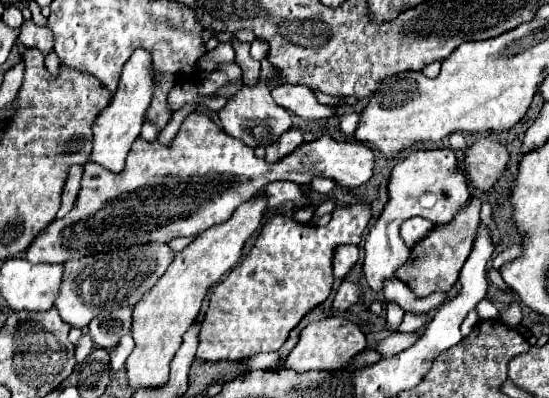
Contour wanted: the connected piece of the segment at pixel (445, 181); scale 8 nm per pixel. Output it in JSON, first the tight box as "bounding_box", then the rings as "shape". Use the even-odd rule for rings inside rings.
{"bounding_box":[364,149,468,291],"shape":[[[452,149],[410,151],[410,155],[392,169],[388,179],[388,203],[364,237],[364,275],[368,285],[374,291],[382,291],[382,281],[394,279],[394,271],[408,261],[410,251],[400,237],[400,227],[406,219],[420,215],[430,219],[434,225],[446,223],[468,197],[466,177],[460,171]]]}

